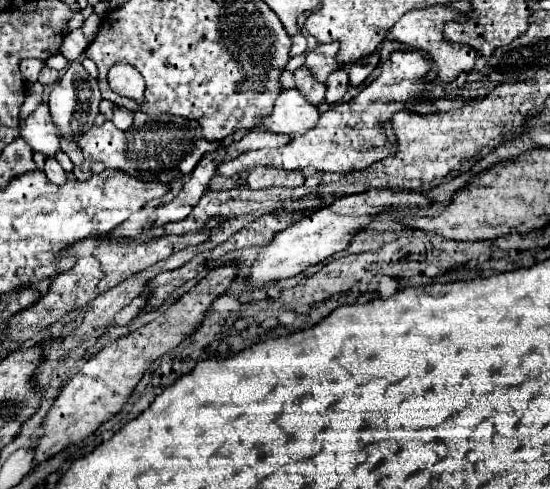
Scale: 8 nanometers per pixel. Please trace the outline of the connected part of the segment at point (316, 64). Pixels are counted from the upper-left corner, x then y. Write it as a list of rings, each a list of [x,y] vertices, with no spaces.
[[[332,42],[332,44],[320,44],[314,52],[306,54],[306,68],[310,68],[314,72],[314,76],[324,82],[328,78],[330,72],[342,68],[342,64],[336,60],[340,44]]]

